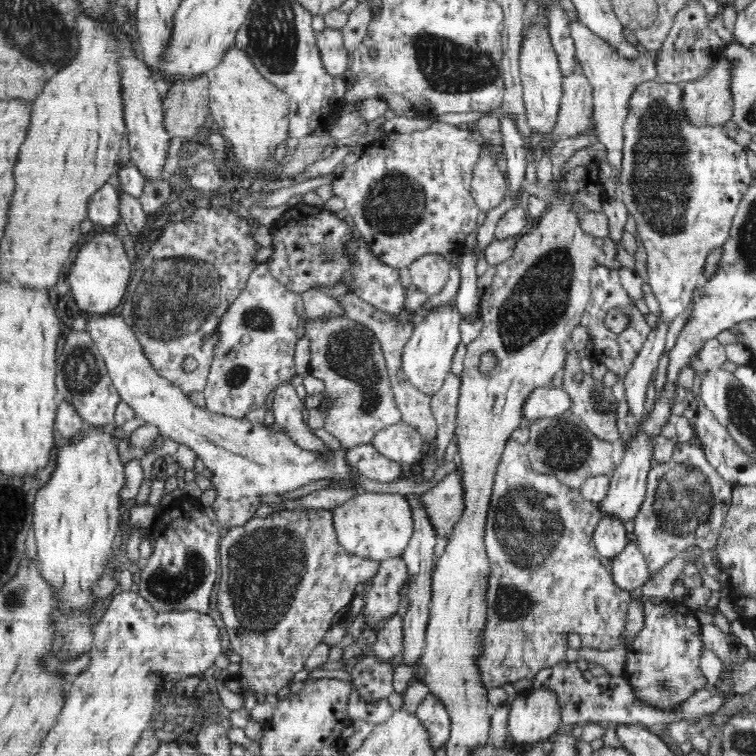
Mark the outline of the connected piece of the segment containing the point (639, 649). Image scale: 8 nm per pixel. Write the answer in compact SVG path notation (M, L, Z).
M677 600L663 601L658 606L650 601L643 607L644 626L627 651L623 676L640 701L662 711L675 711L691 694L709 687L700 668L700 654L705 645L698 614Z

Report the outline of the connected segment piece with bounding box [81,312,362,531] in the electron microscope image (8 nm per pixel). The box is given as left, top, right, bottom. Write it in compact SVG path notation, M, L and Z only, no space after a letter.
M89 312L81 315L86 319L87 331L105 361L121 401L130 405L138 418L156 426L164 438L190 447L196 458L201 458L211 470L210 482L218 491L212 508L223 531L242 526L254 518L257 508L262 506L261 497L268 494L294 491L318 480L328 480L327 485L331 487L352 487L362 492L360 484L354 480L358 476L354 475L344 449L330 450L322 456L316 451L301 449L290 441L290 437L263 424L252 424L245 418L231 418L198 407L180 388L156 373L136 335L120 315Z

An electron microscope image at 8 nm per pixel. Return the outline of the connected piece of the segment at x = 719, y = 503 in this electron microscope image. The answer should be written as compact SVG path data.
M697 438L677 444L669 462L659 463L648 472L647 494L644 504L634 518L634 535L640 551L646 557L648 579L685 549L699 546L702 550L712 550L718 542L724 518L731 506L731 493L734 486L725 481L710 466Z

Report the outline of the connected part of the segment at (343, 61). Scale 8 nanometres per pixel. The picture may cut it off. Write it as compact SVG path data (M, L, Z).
M324 28L316 36L321 61L328 74L343 77L348 70L349 50L344 45L343 34L338 29Z

